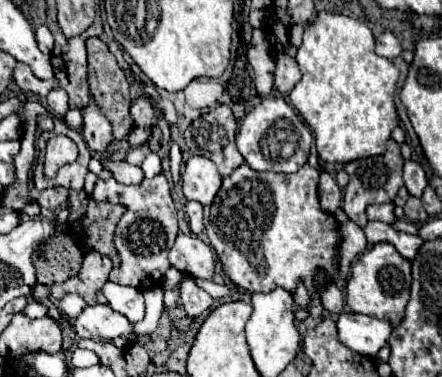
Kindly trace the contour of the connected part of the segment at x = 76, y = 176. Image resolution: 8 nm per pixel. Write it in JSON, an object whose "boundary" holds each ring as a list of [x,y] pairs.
{"boundary":[[[63,125],[63,131],[65,131],[73,141],[79,141],[79,157],[77,157],[77,161],[75,161],[75,163],[69,163],[69,165],[65,167],[65,187],[75,189],[75,191],[81,191],[81,189],[83,189],[83,179],[85,179],[85,175],[87,175],[87,163],[89,163],[89,159],[91,159],[91,153],[89,153],[89,149],[87,149],[87,145],[85,145],[85,141],[83,141],[83,137],[81,137],[79,133],[71,131],[71,129],[65,127],[65,125]]]}

